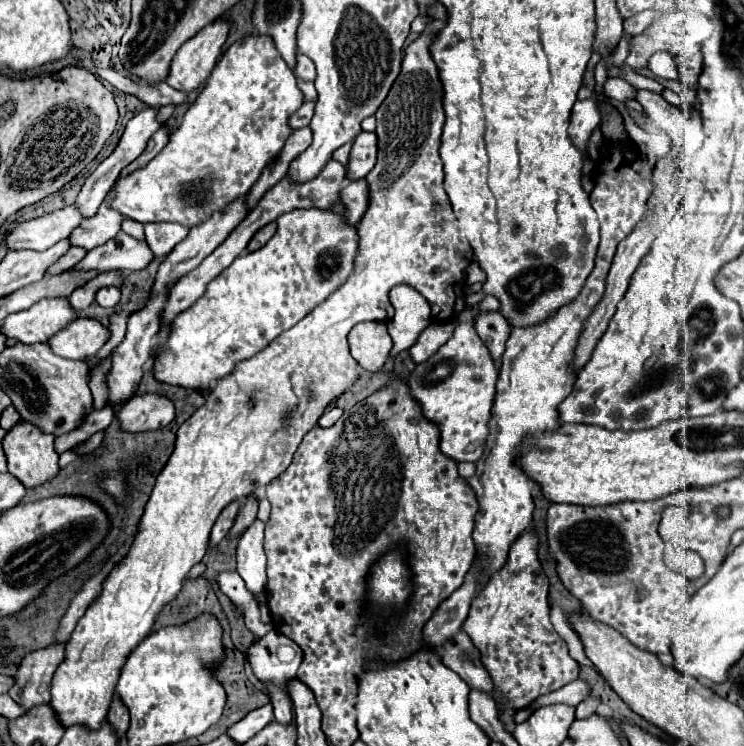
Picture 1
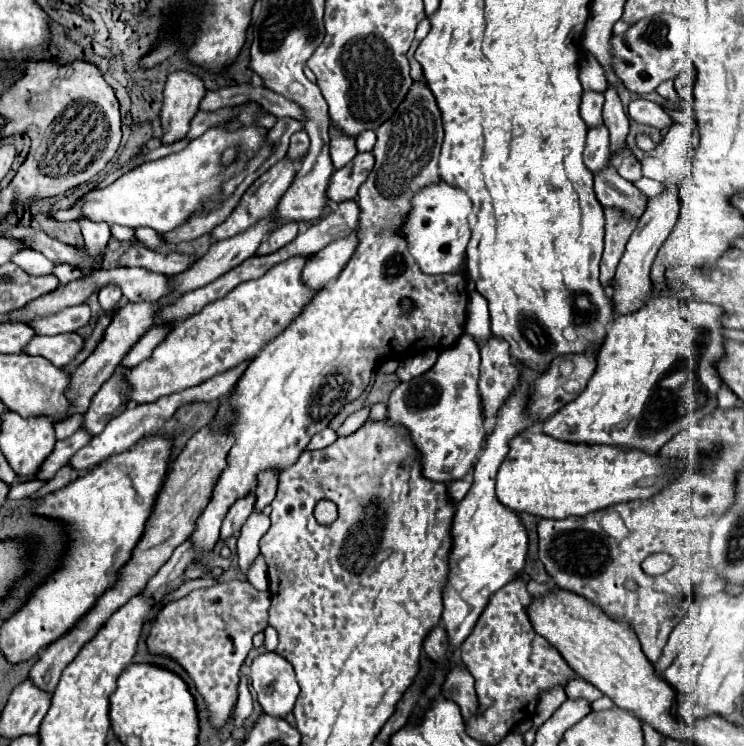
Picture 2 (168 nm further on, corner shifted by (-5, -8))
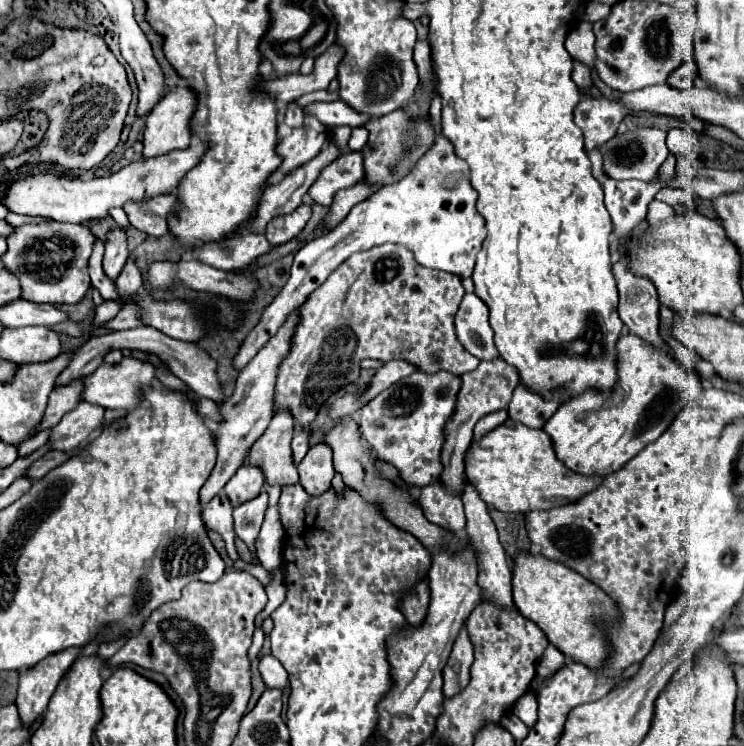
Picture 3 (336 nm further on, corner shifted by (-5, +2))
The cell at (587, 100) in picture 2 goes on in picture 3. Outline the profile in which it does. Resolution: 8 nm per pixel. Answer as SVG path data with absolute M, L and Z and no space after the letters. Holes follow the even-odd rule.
M574 60L574 68L572 68L572 80L578 84L578 88L592 86L590 68L588 68L584 62L580 62L580 60Z

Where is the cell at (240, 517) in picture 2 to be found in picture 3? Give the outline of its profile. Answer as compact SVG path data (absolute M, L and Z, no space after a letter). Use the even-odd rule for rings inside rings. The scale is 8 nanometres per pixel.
M252 464L240 466L240 470L228 480L224 486L224 494L230 498L232 506L238 506L240 502L248 502L250 498L256 498L264 486L264 474L260 468Z

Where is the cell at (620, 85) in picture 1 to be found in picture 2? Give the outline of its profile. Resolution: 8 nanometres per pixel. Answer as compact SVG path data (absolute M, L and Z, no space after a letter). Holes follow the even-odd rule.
M636 98L630 102L628 106L628 116L640 124L650 124L658 130L662 130L664 126L670 126L672 120L670 116L654 102L650 100L644 100L644 98Z

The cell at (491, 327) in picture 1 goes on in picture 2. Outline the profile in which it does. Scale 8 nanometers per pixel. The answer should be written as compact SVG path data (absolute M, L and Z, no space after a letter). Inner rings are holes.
M490 336L482 344L480 356L480 396L484 416L496 416L500 404L518 384L518 368L510 358L508 344L504 344L504 340L496 340L496 336Z

